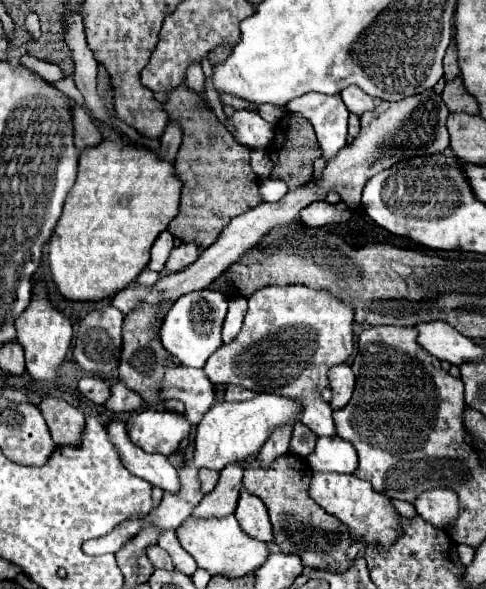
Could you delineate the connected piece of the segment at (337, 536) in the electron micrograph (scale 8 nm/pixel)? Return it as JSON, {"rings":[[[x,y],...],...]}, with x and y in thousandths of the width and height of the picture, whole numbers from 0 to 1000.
{"rings":[[[595,767],[578,781],[566,781],[553,801],[512,784],[504,795],[500,825],[541,849],[562,890],[566,924],[578,930],[578,937],[611,941],[619,954],[640,968],[714,971],[726,961],[726,951],[714,947],[714,934],[722,927],[722,903],[706,886],[660,866],[656,856],[636,846],[632,832],[640,815],[640,795],[632,784],[619,781],[619,774]]]}

